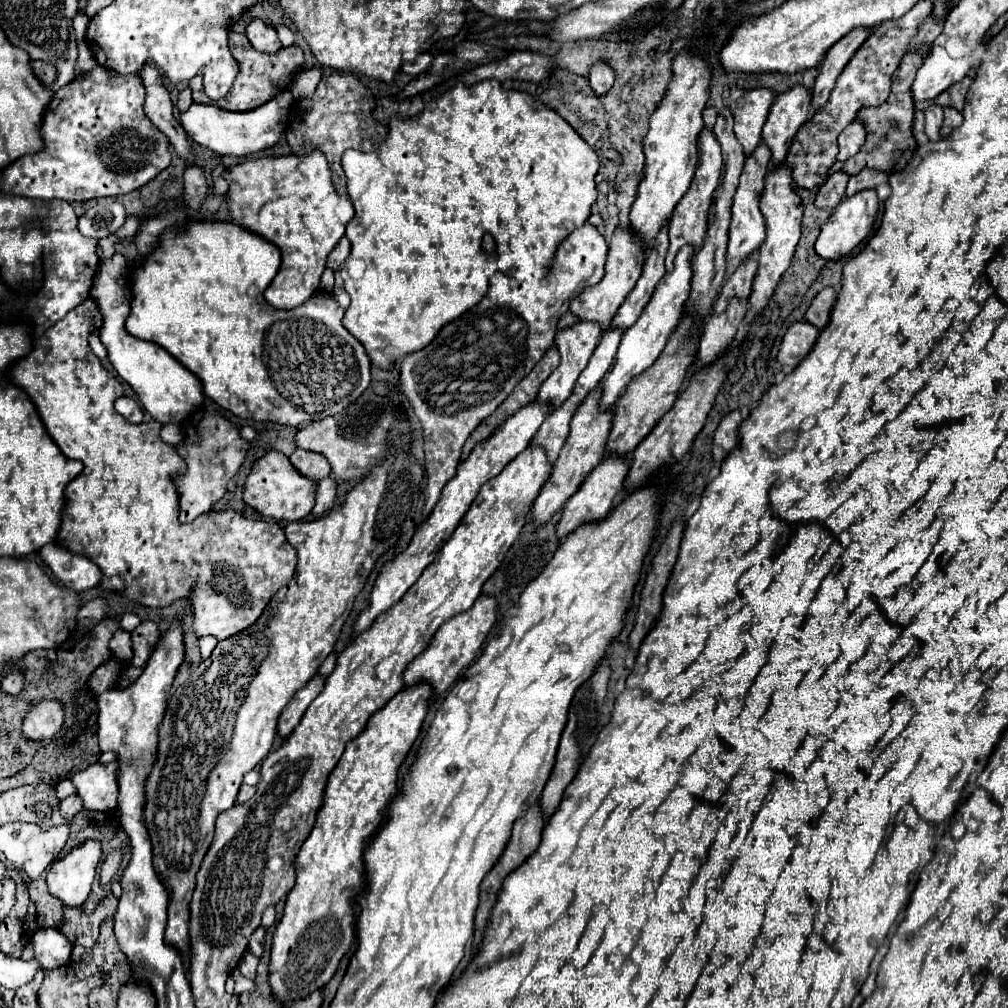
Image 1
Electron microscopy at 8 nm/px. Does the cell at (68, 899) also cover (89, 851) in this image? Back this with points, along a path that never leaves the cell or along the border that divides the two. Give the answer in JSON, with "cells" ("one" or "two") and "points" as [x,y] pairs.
{"cells":"one","points":[[83,878]]}

